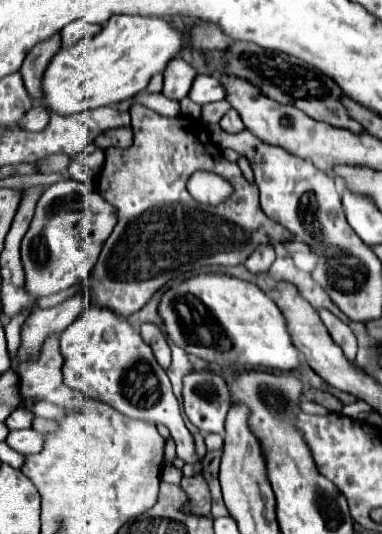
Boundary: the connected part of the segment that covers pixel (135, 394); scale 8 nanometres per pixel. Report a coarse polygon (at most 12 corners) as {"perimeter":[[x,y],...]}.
{"perimeter":[[87,305],[61,339],[67,387],[163,423],[201,463],[137,329]]}

